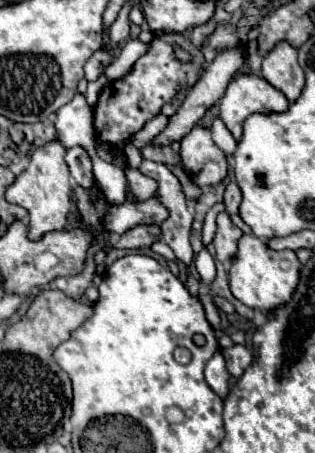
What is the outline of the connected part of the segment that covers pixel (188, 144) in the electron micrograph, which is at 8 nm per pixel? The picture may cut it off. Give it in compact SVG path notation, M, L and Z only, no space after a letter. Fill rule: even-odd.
M194 127L182 139L180 159L190 181L198 187L218 185L226 177L226 155L212 141L210 129Z

